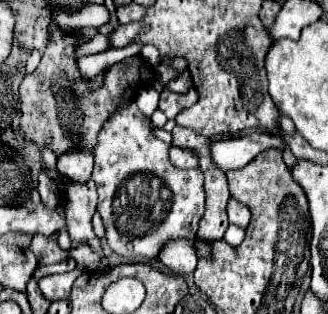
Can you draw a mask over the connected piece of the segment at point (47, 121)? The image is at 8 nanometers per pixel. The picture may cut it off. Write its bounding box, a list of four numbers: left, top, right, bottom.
[21,22,157,158]

